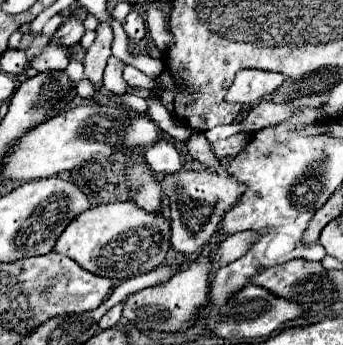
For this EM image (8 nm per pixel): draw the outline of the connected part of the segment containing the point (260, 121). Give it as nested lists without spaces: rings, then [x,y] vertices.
[[[259,102],[255,108],[251,108],[251,112],[243,118],[243,132],[251,134],[257,132],[265,126],[271,124],[279,124],[283,120],[287,120],[289,116],[295,114],[295,108],[291,108],[289,104],[273,104],[273,102]]]

